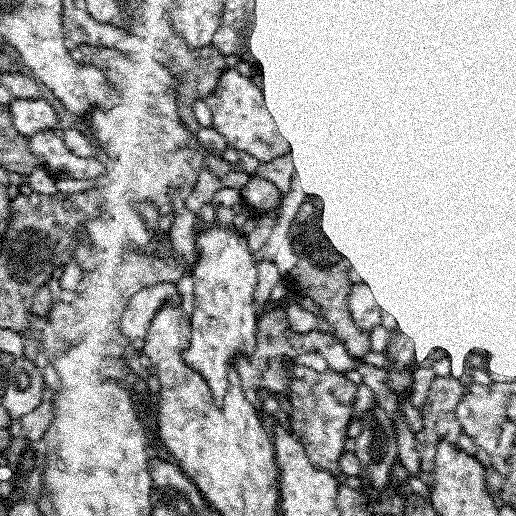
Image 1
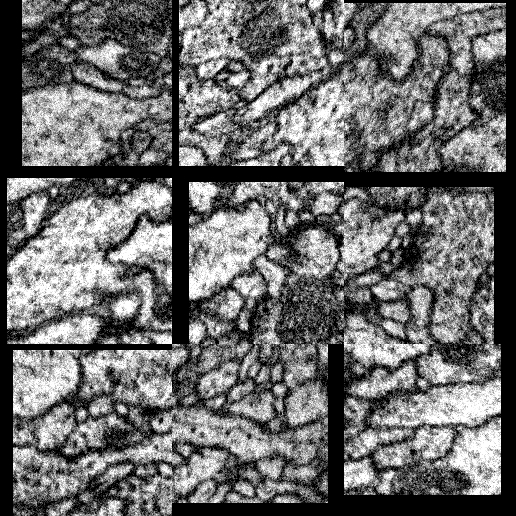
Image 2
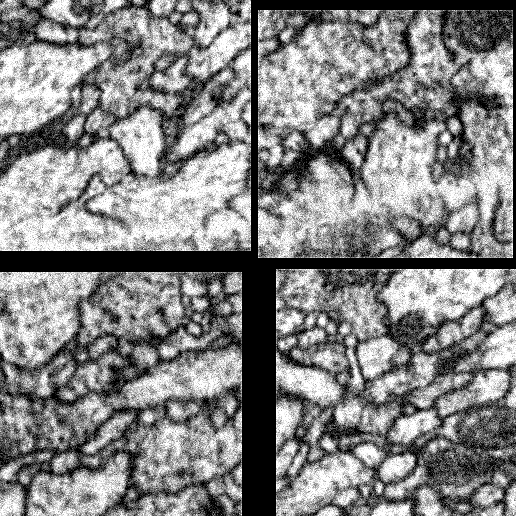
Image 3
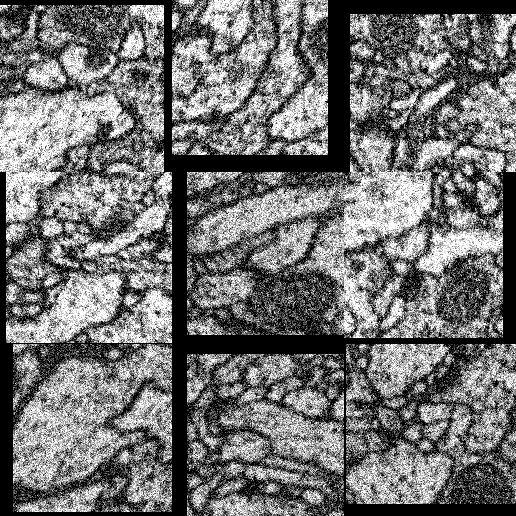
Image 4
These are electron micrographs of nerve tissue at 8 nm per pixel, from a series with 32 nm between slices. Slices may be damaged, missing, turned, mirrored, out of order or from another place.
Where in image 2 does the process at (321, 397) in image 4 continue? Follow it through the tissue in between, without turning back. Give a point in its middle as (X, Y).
(259, 407)

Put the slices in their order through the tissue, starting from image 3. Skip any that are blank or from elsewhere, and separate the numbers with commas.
3, 2, 1, 4

